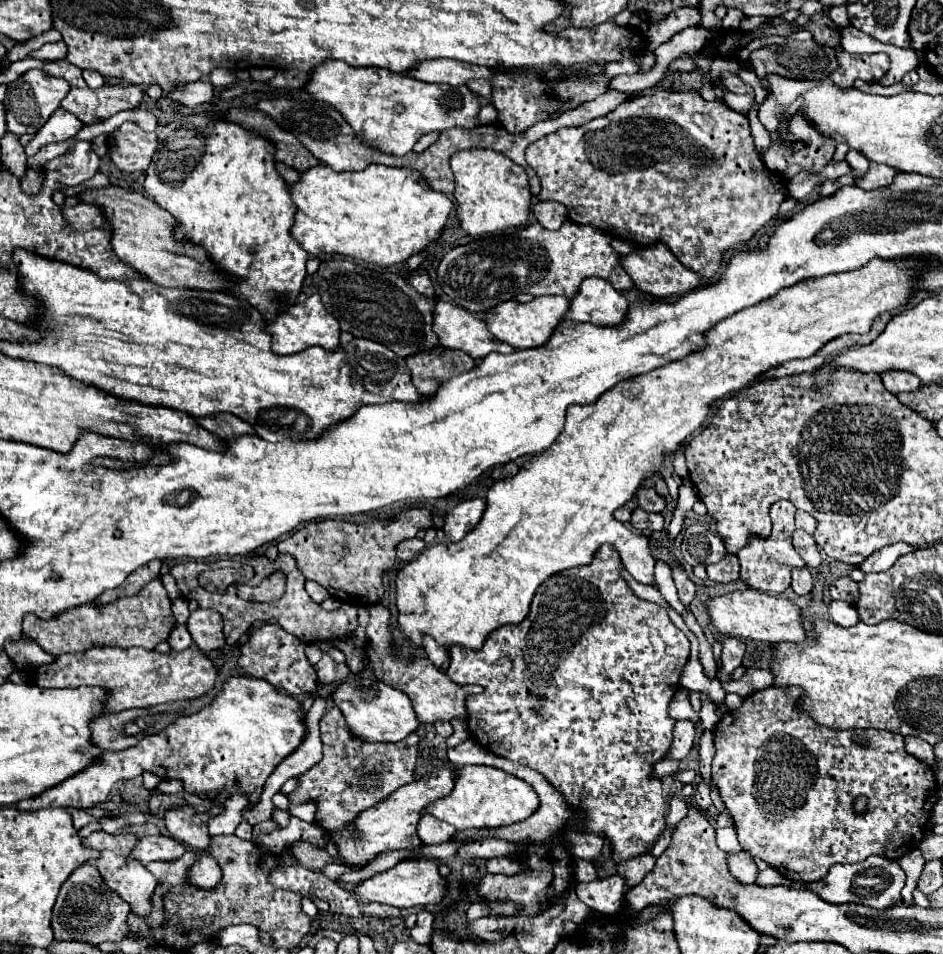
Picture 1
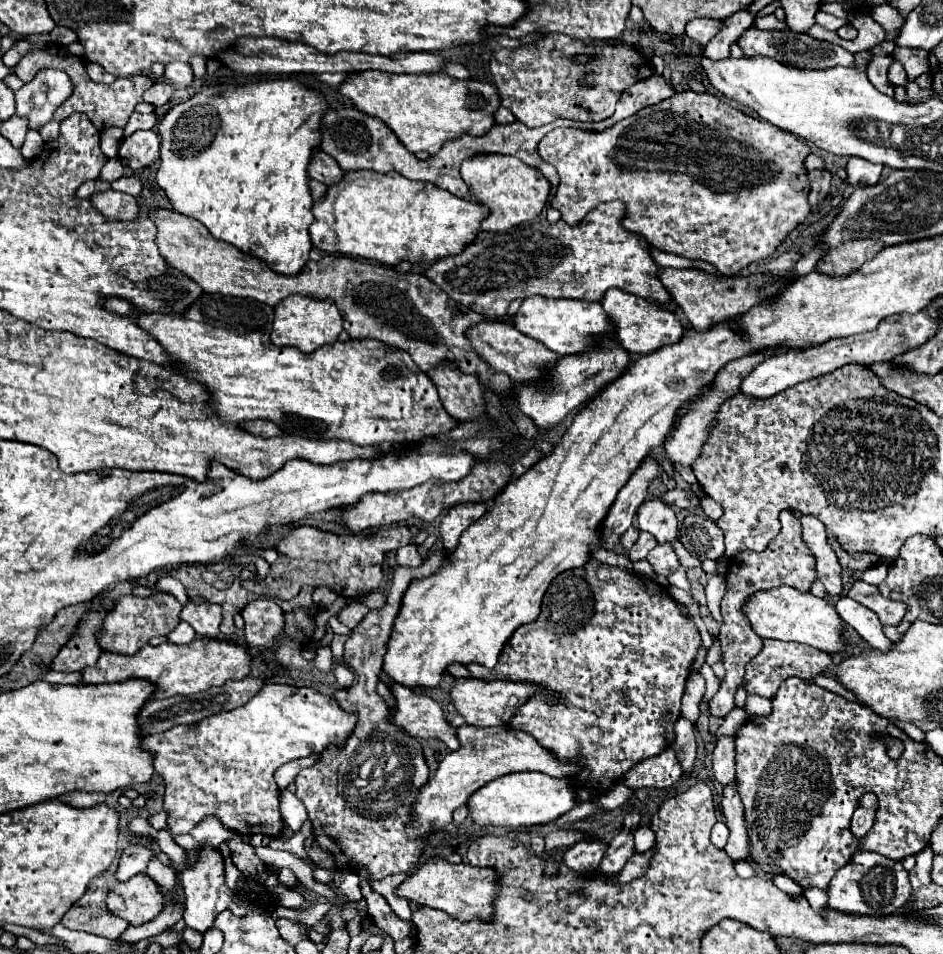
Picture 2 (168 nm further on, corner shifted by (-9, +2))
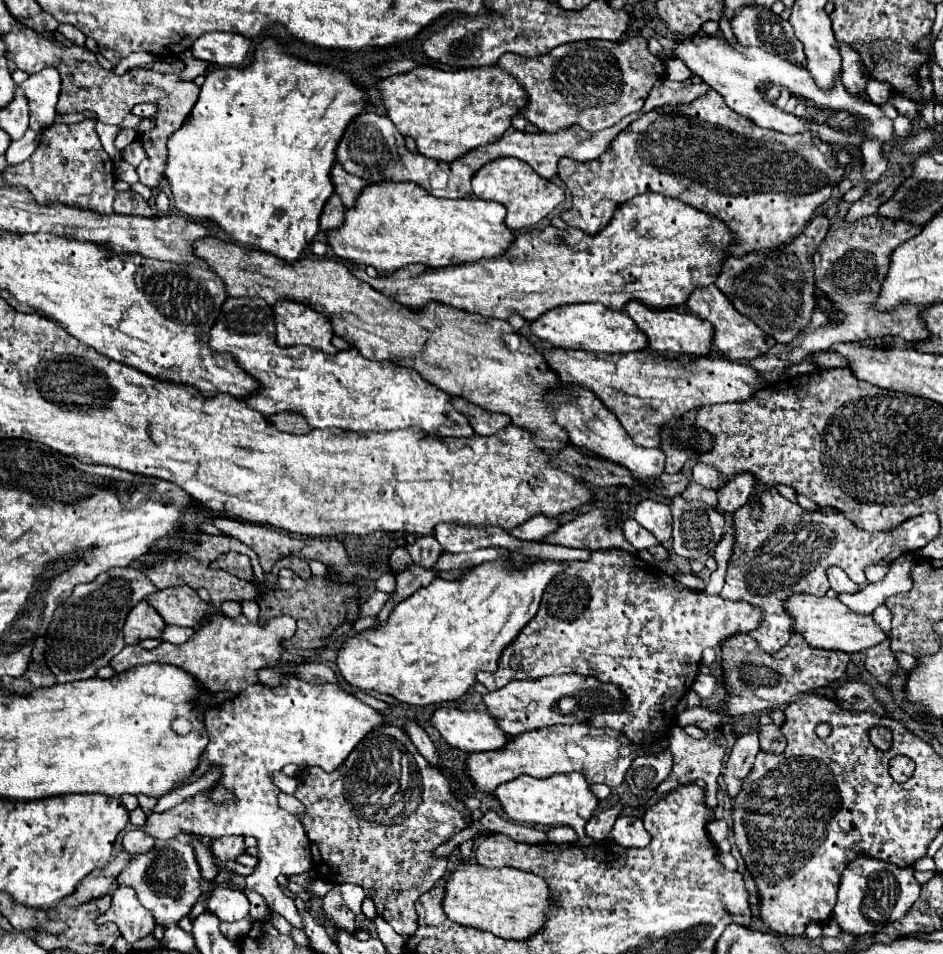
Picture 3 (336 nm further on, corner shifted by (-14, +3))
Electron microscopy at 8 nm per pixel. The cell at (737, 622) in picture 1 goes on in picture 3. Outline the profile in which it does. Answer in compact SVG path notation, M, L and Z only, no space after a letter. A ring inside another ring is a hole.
M791 595L785 603L787 611L793 617L793 631L803 631L803 637L811 647L819 649L839 649L845 653L863 651L869 647L879 645L885 641L883 629L875 623L871 613L855 613L847 605L843 605L839 599L829 597L813 597L813 595Z

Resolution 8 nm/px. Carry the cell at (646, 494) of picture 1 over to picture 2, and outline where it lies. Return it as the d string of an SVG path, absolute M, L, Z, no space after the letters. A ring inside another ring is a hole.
M668 490L660 496L662 502L670 504L670 506L678 506L678 508L694 508L698 506L698 498L692 492L684 492L684 490Z

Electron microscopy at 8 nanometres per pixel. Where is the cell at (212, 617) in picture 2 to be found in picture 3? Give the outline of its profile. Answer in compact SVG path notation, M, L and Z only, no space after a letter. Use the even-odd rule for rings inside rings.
M187 585L155 591L153 595L147 595L145 601L157 609L167 625L199 627L209 613L209 605Z

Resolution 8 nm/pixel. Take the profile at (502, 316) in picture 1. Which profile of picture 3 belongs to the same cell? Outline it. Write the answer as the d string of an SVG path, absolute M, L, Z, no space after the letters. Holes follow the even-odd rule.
M579 303L557 307L555 311L547 311L535 323L531 323L531 331L551 343L553 347L567 347L567 349L583 349L593 353L629 353L647 349L647 337L637 329L633 319L625 313L611 311L599 303Z

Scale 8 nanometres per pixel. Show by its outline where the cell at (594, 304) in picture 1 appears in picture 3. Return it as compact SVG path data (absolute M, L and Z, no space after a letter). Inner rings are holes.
M631 301L625 313L635 321L635 325L649 337L649 349L657 353L687 353L687 355L707 355L713 347L713 325L691 313L677 313L673 309L649 309L643 303Z

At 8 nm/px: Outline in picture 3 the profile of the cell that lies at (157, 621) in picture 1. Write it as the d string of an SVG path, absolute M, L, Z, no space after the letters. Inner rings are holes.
M141 601L127 615L127 621L123 627L125 643L133 645L149 637L159 639L163 629L165 629L165 621L161 619L161 615L147 601Z

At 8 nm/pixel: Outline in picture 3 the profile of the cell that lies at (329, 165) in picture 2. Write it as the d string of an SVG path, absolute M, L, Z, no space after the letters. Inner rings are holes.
M335 163L333 171L331 171L331 181L335 183L335 193L343 199L343 205L349 209L355 205L355 199L359 197L359 193L367 187L367 183L359 177L349 175L339 163Z

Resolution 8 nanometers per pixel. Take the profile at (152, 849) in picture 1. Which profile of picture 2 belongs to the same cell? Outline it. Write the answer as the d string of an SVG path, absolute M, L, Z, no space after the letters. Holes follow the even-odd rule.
M132 844L132 846L128 846L120 856L116 878L118 880L128 880L128 878L136 876L138 872L146 872L146 866L154 856L156 856L156 852L152 850L150 844Z

